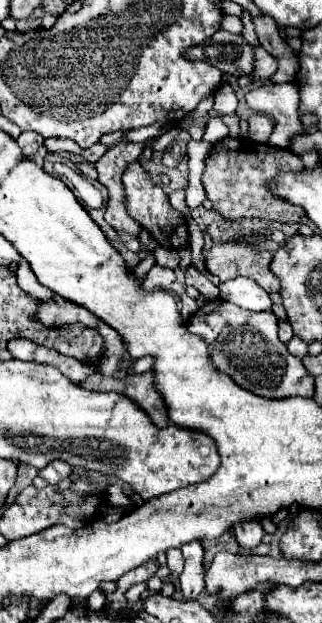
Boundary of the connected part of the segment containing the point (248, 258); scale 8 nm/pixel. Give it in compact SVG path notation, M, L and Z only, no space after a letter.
M241 242L213 244L206 256L207 269L213 276L217 276L221 282L237 278L237 276L245 276L245 278L255 280L267 294L273 294L273 292L279 292L279 280L277 280L277 276L273 276L269 264L271 264L271 254L253 252L253 248L245 248L245 244L241 244Z

